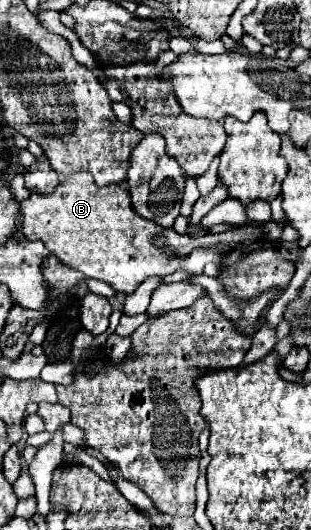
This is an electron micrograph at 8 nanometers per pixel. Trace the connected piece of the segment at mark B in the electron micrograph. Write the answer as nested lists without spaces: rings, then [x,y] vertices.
[[[74,172],[56,186],[56,190],[48,196],[30,194],[28,200],[20,202],[22,212],[22,230],[28,240],[42,240],[46,248],[58,256],[58,260],[78,272],[82,272],[86,278],[96,278],[106,284],[110,284],[116,292],[132,294],[136,288],[150,276],[166,278],[174,274],[180,268],[180,258],[188,256],[192,250],[200,246],[212,246],[212,234],[204,234],[200,238],[192,236],[180,236],[172,228],[162,228],[160,224],[152,220],[140,218],[132,204],[130,204],[130,192],[124,188],[124,184],[110,184],[110,186],[96,186],[90,172]]]

